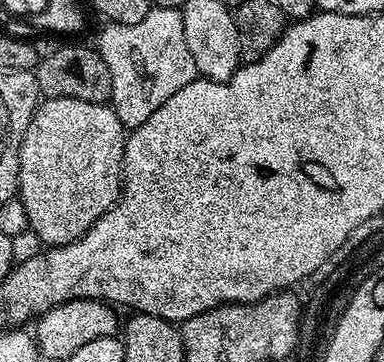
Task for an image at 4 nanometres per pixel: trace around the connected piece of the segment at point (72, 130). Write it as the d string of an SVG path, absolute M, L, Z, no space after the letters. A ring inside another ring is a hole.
M47 98L34 111L34 119L28 124L20 148L18 192L16 196L24 204L24 212L28 212L28 224L32 234L35 234L43 242L41 244L43 247L49 248L72 244L77 238L83 238L88 232L88 228L92 228L92 224L96 224L96 220L100 220L100 216L104 216L104 212L108 212L114 206L114 203L118 201L124 189L122 184L122 161L124 160L127 133L126 127L122 125L121 120L116 116L113 105L110 104L85 102L84 100L72 100L71 98Z

